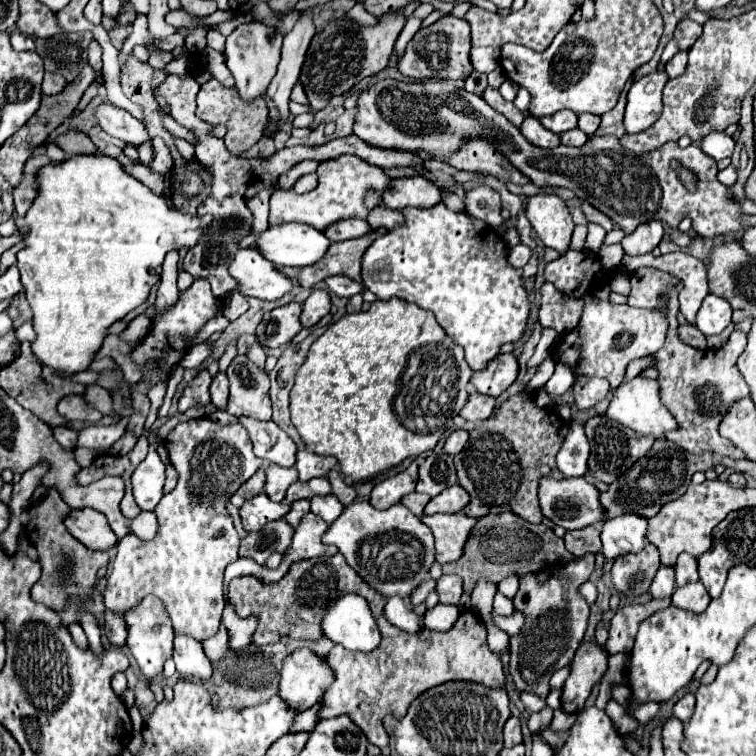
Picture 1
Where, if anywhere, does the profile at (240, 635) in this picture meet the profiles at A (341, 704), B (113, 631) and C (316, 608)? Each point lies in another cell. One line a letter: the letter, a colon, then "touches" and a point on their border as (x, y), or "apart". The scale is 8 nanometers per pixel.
A: apart
B: apart
C: touches (255, 627)

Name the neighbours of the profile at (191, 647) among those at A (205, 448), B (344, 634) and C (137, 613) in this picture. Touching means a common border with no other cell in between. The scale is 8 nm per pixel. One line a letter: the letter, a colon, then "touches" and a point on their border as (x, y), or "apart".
A: touches (189, 636)
B: apart
C: touches (173, 645)

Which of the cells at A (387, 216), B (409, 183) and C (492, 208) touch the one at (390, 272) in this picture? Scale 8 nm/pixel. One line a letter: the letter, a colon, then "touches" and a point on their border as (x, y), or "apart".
A: touches (398, 224)
B: touches (421, 207)
C: touches (480, 219)

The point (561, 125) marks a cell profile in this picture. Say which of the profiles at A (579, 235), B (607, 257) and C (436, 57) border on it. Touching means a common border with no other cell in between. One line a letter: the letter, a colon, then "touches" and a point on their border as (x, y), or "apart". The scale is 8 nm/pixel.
A: apart
B: apart
C: apart

